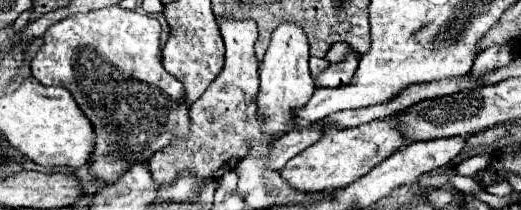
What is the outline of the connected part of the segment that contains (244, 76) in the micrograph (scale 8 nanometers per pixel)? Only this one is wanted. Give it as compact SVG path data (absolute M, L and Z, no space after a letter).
M221 18L221 36L225 42L225 66L221 70L221 74L217 76L217 80L207 88L207 92L189 108L189 120L191 120L191 128L189 134L185 138L173 138L171 146L161 148L153 154L153 158L149 160L149 166L153 168L153 178L159 184L169 184L175 180L175 176L183 170L189 168L189 172L193 172L195 176L201 178L221 178L225 172L233 170L237 166L237 162L241 158L245 158L247 152L247 142L253 138L261 138L267 142L273 142L271 136L261 134L261 120L257 116L257 88L259 88L259 74L257 74L257 58L253 56L253 44L257 40L257 24L251 20L229 20L229 18Z

